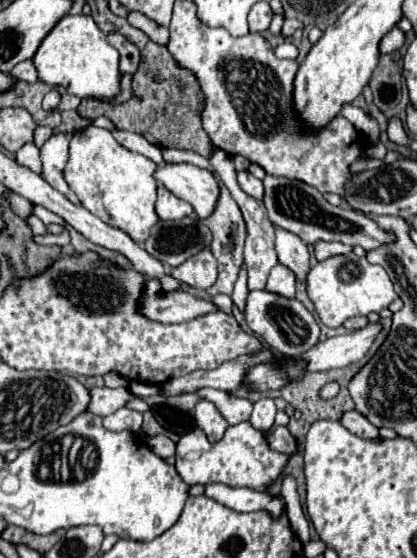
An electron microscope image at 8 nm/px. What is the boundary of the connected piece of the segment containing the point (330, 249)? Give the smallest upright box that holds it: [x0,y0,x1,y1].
[314,242,352,260]

